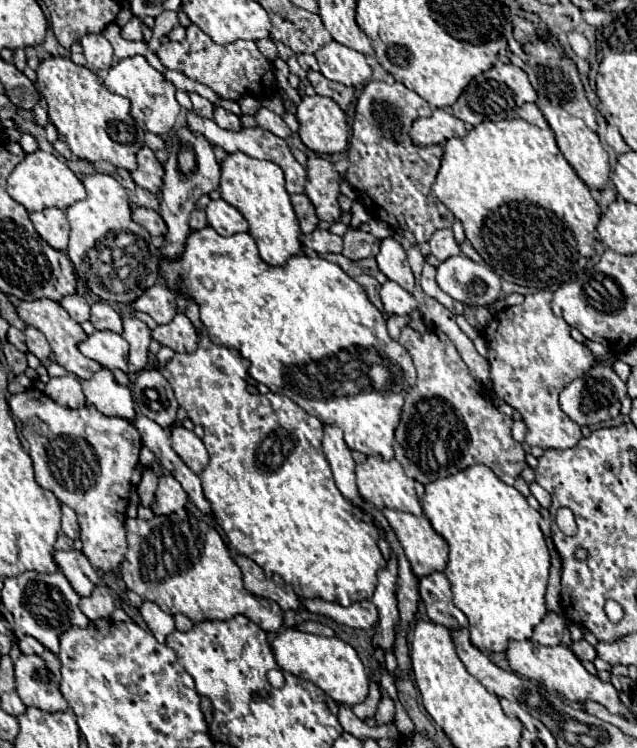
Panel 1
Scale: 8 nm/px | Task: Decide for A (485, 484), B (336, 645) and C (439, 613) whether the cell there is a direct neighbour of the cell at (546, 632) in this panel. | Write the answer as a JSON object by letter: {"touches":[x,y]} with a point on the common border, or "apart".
{"A":{"touches":[537,624]},"B":"apart","C":"apart"}

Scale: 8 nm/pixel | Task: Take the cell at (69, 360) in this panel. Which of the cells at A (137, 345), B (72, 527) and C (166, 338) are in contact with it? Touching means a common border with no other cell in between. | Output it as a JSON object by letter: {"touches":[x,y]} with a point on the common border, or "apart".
{"A":"apart","B":"apart","C":"apart"}

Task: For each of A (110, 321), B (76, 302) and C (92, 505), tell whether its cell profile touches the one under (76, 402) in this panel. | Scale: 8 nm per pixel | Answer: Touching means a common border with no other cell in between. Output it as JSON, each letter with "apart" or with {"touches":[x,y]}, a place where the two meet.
{"A":"apart","B":"apart","C":{"touches":[60,404]}}

